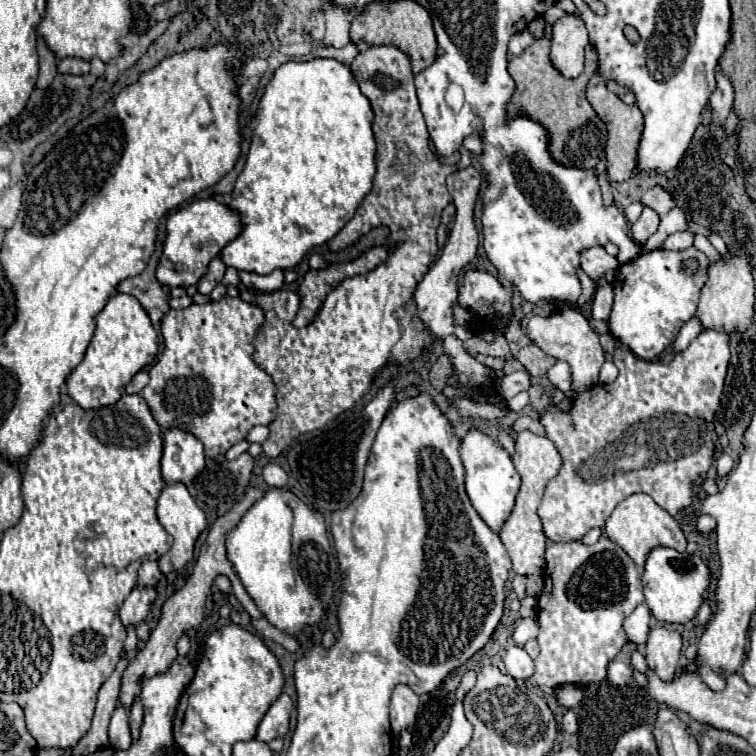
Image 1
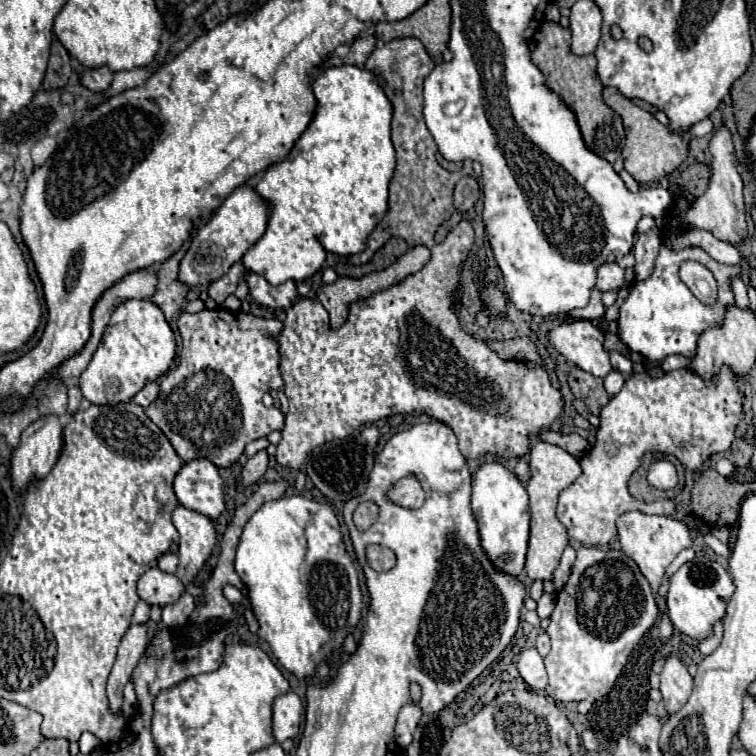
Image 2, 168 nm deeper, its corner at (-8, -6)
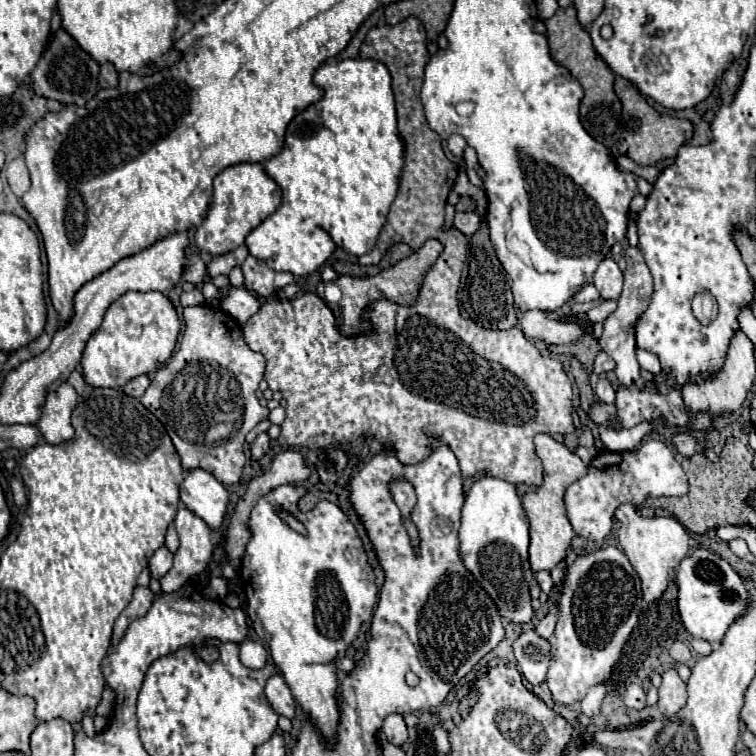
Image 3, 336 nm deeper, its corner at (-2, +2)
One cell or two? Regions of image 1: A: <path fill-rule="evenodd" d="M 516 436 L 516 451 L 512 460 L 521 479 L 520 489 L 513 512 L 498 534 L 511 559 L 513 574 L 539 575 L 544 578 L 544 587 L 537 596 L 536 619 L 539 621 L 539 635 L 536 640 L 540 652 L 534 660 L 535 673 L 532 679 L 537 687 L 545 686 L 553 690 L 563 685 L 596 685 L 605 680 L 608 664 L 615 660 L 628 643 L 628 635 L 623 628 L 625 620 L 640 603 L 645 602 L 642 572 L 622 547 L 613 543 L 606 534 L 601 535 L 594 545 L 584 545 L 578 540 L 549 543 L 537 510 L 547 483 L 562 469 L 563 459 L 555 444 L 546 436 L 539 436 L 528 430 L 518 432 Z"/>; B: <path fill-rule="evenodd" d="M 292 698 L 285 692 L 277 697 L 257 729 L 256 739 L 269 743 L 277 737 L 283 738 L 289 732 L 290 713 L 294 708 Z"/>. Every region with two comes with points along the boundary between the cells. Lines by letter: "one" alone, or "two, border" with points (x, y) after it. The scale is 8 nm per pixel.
A: two, border (549, 543), (545, 547), (543, 576)
B: one

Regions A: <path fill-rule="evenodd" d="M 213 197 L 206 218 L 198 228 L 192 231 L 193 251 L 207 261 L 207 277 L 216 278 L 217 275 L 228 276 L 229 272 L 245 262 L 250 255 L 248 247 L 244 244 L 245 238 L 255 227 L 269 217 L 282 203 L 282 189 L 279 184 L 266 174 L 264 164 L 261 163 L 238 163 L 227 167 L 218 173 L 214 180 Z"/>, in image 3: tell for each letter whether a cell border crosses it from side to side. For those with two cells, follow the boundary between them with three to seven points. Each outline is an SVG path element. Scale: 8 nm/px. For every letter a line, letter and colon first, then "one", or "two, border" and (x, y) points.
A: two, border (243, 244), (239, 244), (222, 254), (215, 254), (207, 261)

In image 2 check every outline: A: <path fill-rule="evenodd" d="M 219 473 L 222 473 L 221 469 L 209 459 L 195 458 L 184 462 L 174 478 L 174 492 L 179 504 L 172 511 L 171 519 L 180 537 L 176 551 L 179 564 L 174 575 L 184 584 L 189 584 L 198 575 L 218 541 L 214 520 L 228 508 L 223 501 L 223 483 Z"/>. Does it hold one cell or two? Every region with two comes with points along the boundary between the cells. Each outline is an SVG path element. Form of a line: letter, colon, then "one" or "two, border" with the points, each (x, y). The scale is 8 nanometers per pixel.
A: two, border (179, 504), (205, 514), (213, 520)

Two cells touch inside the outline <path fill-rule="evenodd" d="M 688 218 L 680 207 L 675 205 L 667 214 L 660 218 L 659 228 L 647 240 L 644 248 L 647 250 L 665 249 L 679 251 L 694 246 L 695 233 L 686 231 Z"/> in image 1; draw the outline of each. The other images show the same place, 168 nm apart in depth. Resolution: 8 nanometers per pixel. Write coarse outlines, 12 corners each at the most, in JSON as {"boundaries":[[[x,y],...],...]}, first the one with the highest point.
{"boundaries":[[[675,205],[660,218],[644,248],[655,250],[671,233],[685,231],[688,218]],[[693,231],[671,233],[659,249],[679,251],[694,246]]]}

